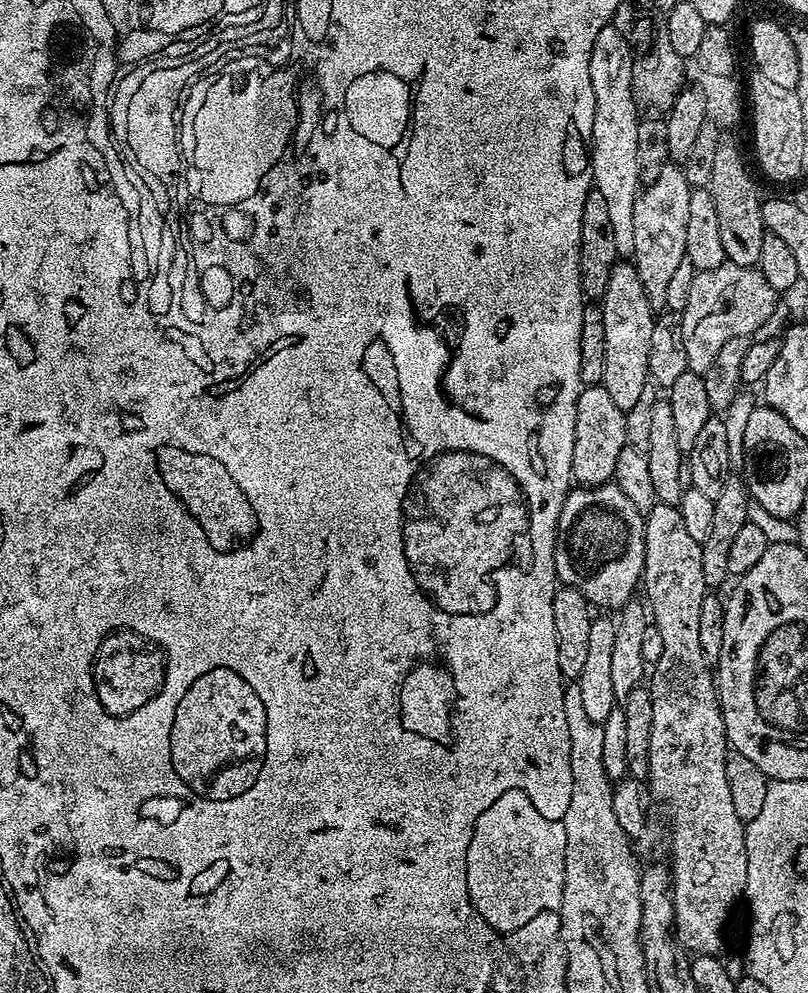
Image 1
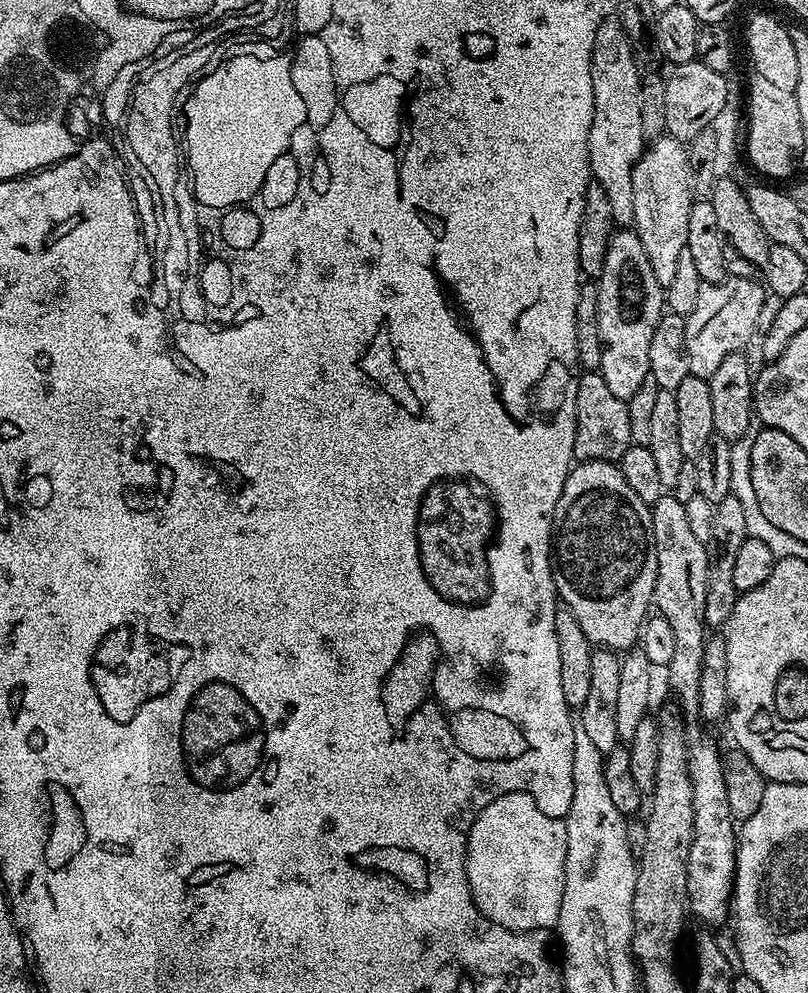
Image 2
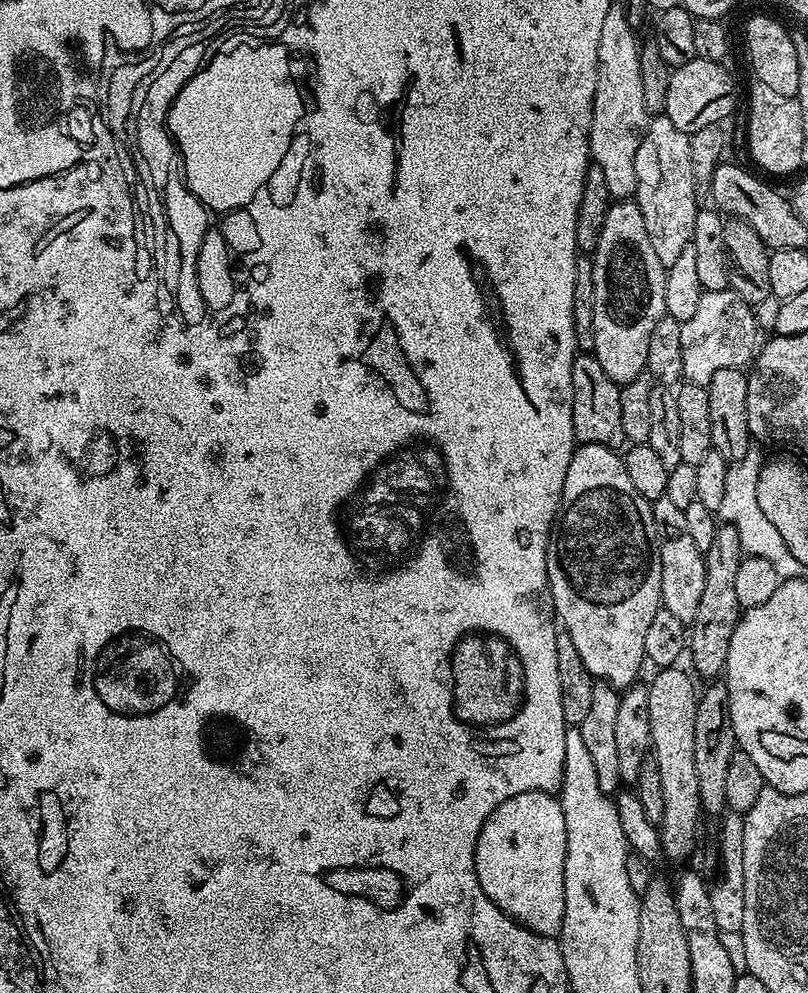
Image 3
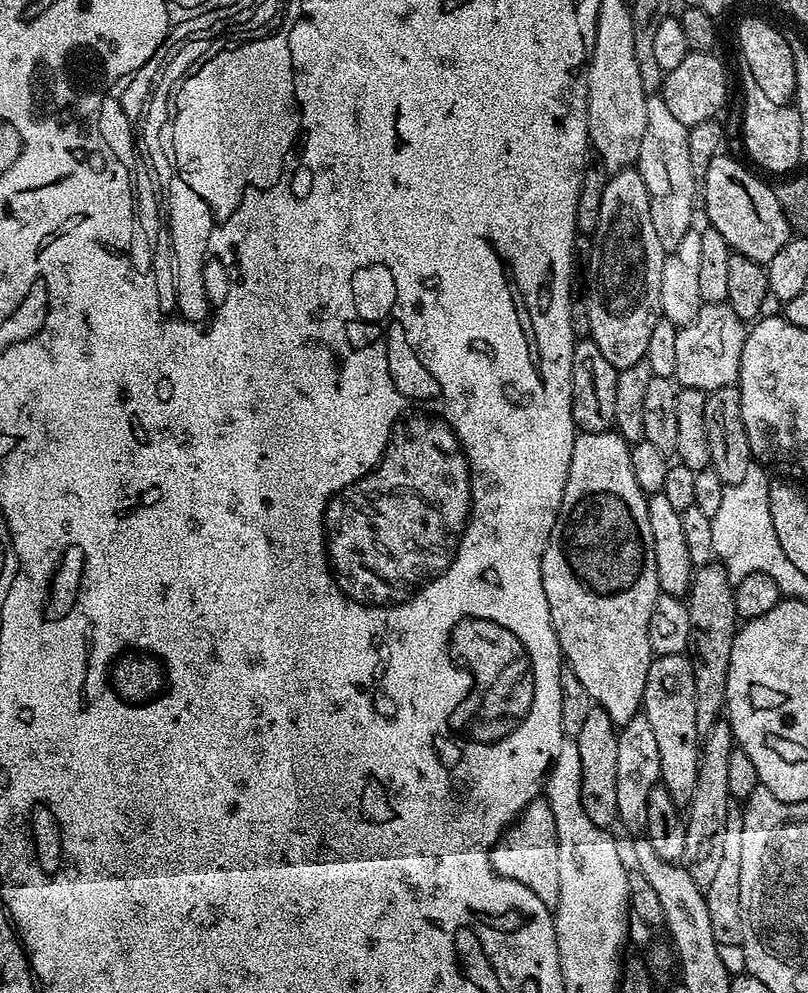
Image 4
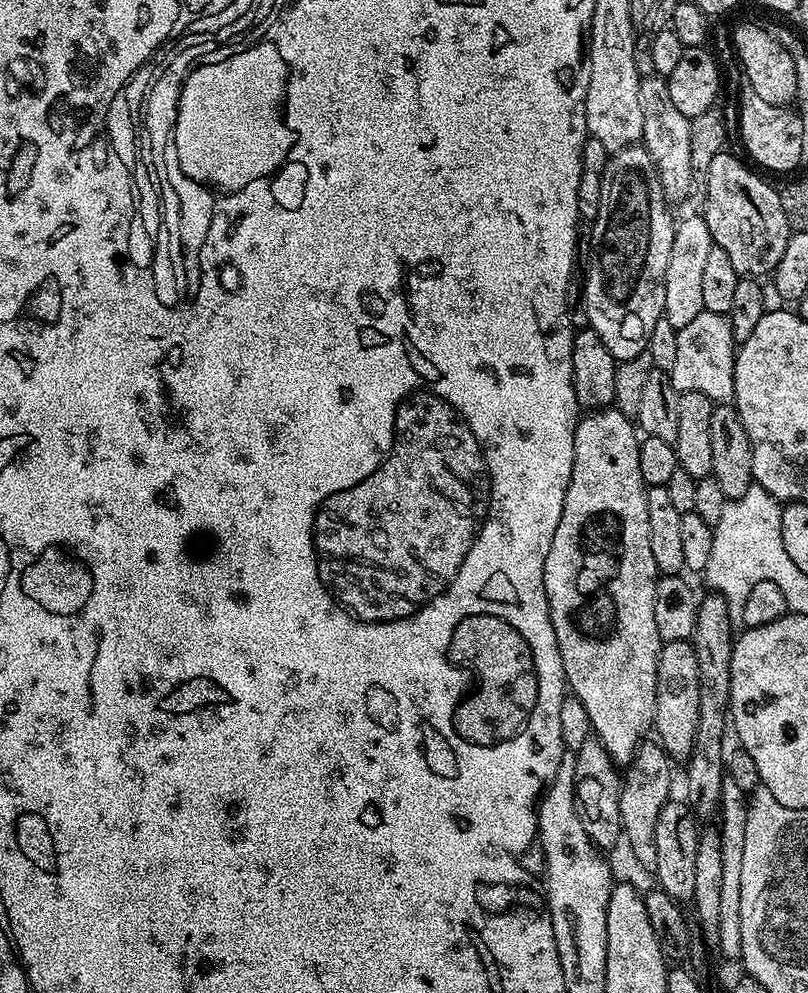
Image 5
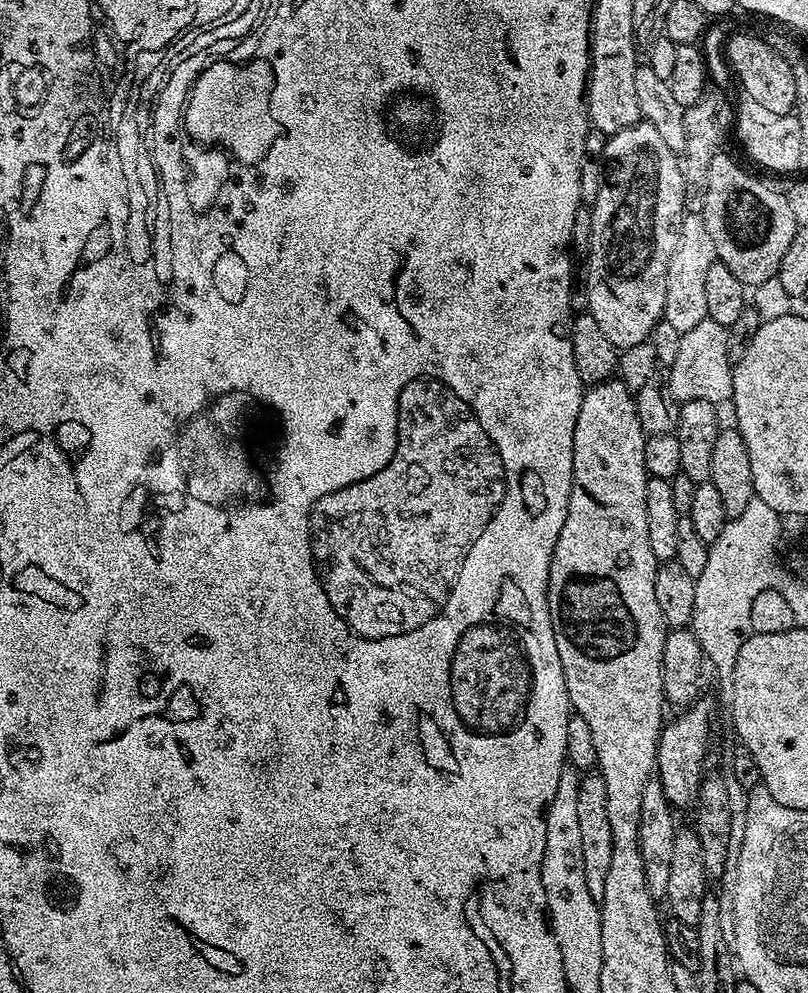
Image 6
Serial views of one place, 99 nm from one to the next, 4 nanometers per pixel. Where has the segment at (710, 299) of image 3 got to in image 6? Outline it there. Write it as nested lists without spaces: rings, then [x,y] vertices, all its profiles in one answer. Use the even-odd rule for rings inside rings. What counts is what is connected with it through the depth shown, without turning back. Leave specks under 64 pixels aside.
[[[710,319],[698,322],[694,330],[682,333],[678,342],[678,355],[667,369],[668,380],[666,379],[666,386],[677,402],[697,400],[720,406],[723,405],[723,400],[724,403],[731,401],[734,390],[734,361],[728,353],[729,335],[729,329],[718,326],[718,322]]]

